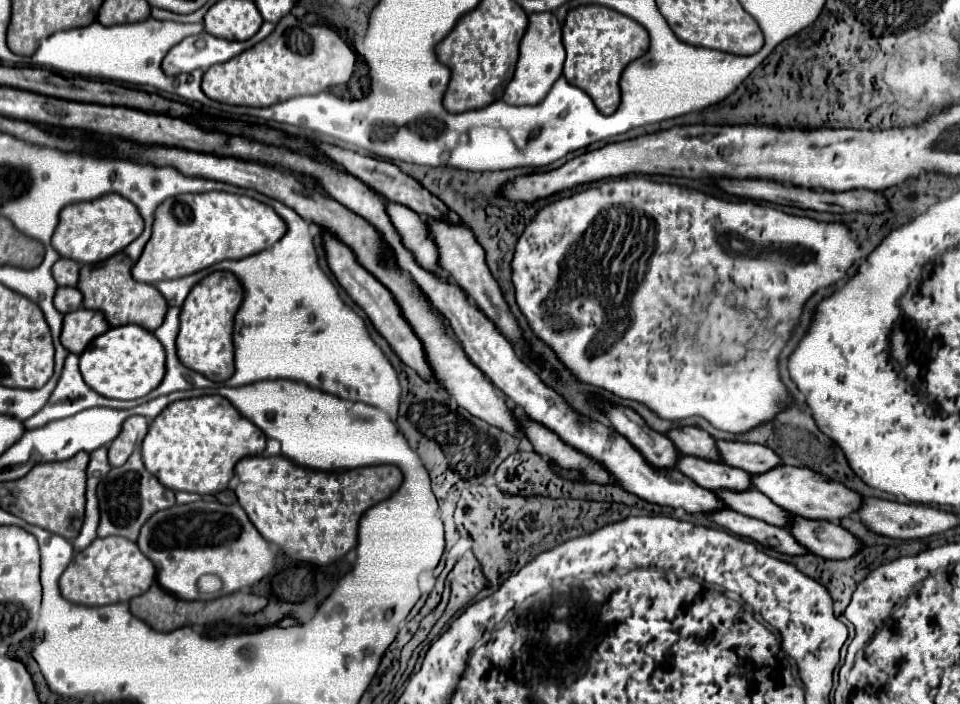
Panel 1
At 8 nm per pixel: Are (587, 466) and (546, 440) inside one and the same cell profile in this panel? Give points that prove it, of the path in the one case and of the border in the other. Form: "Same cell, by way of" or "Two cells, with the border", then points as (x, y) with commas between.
Same cell, by way of (565, 455)

